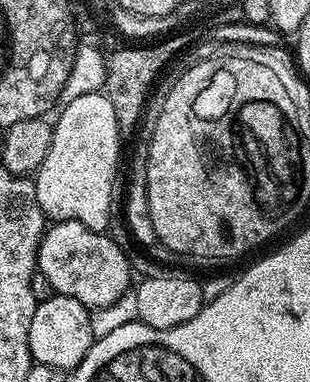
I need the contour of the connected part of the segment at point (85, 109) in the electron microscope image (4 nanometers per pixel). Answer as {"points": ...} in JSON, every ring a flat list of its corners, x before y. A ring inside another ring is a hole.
{"points":[[99,92,66,103,52,127,52,143,34,174,38,204,45,219,74,220,91,230,107,231,112,218,112,189,120,166,122,138,116,132,114,106,107,93]]}

